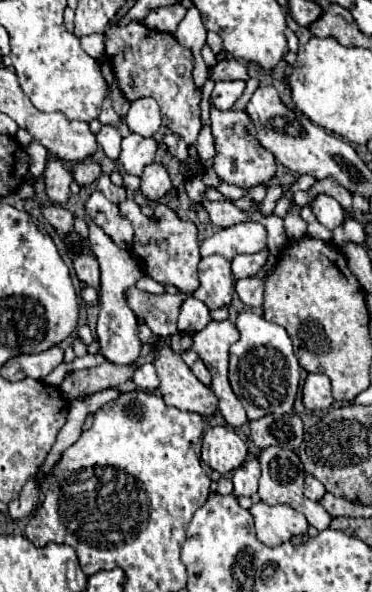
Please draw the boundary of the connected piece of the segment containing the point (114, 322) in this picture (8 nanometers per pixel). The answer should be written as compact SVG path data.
M87 221L89 227L89 247L91 253L97 257L99 267L101 267L101 289L99 289L99 321L97 321L97 337L101 343L101 353L117 365L131 365L133 361L139 359L141 355L141 339L139 339L139 331L137 331L137 317L131 311L131 307L127 307L127 287L133 287L143 275L143 267L139 267L139 261L135 259L135 255L131 255L129 251L121 251L113 239L93 221Z

